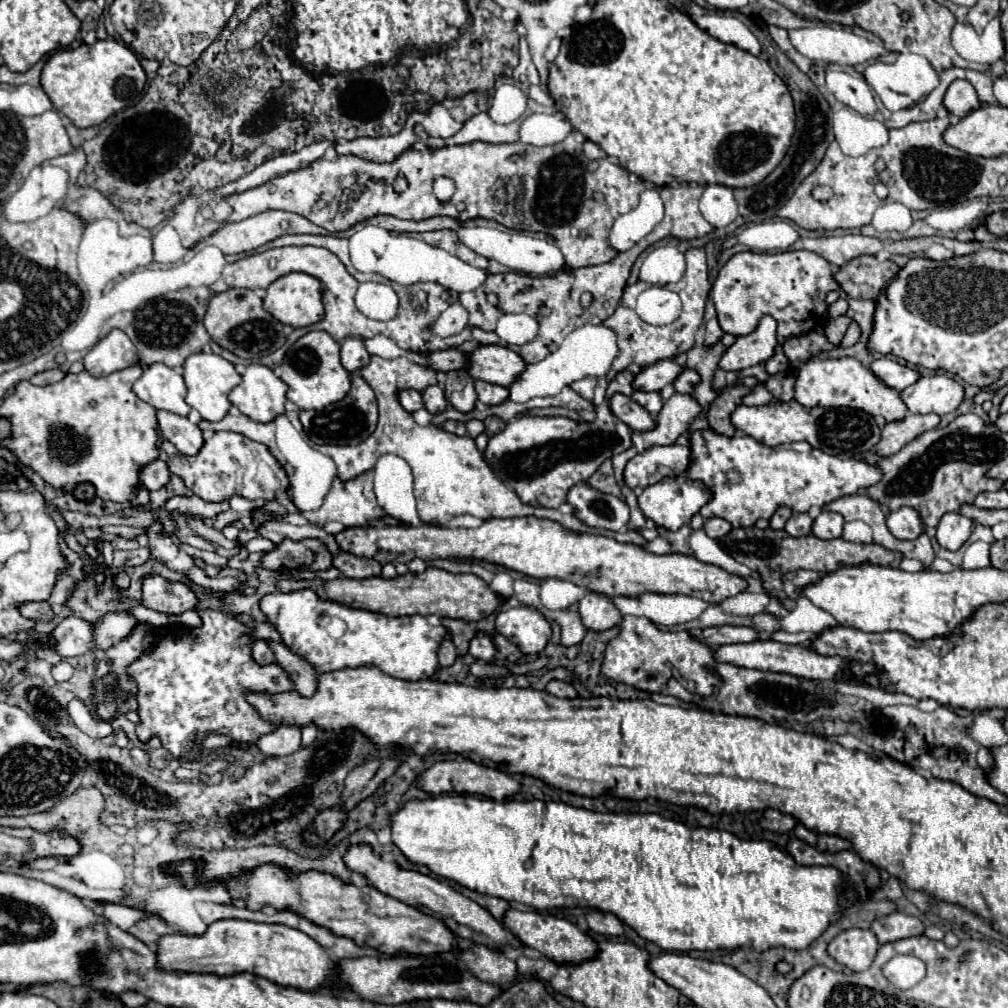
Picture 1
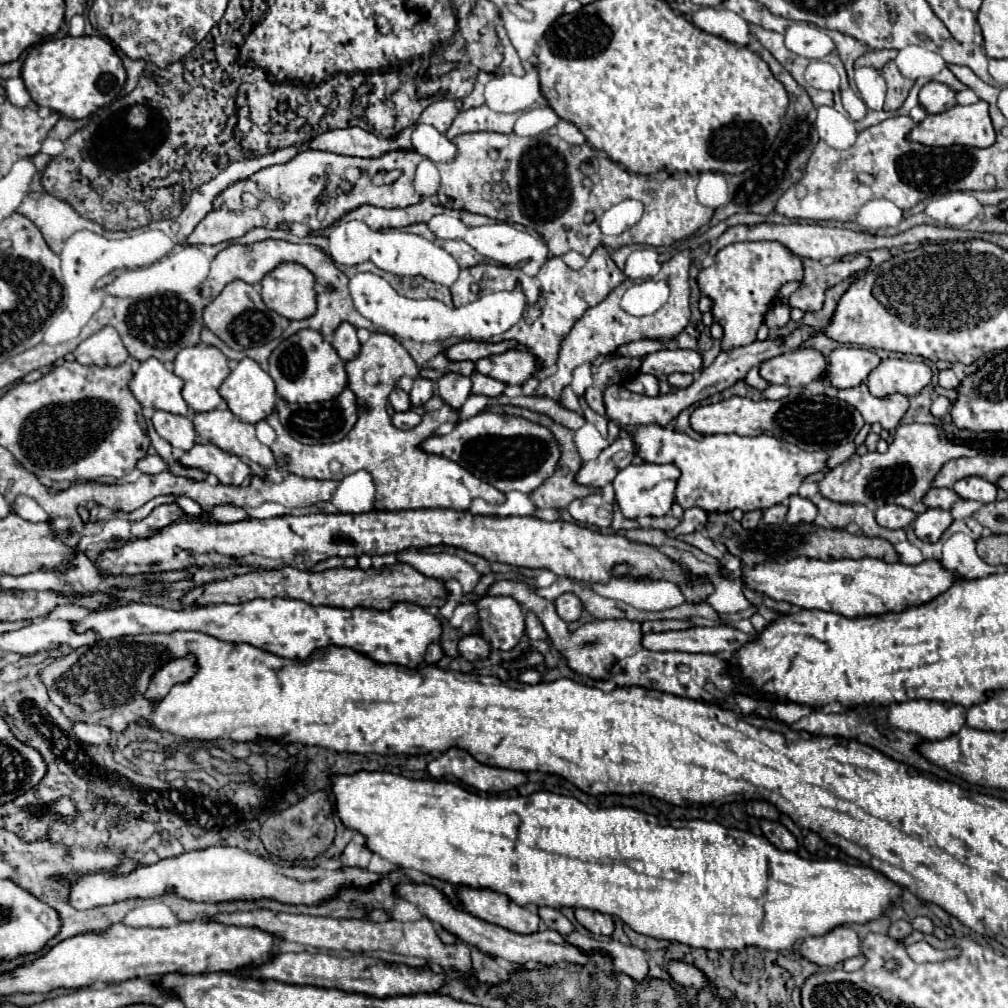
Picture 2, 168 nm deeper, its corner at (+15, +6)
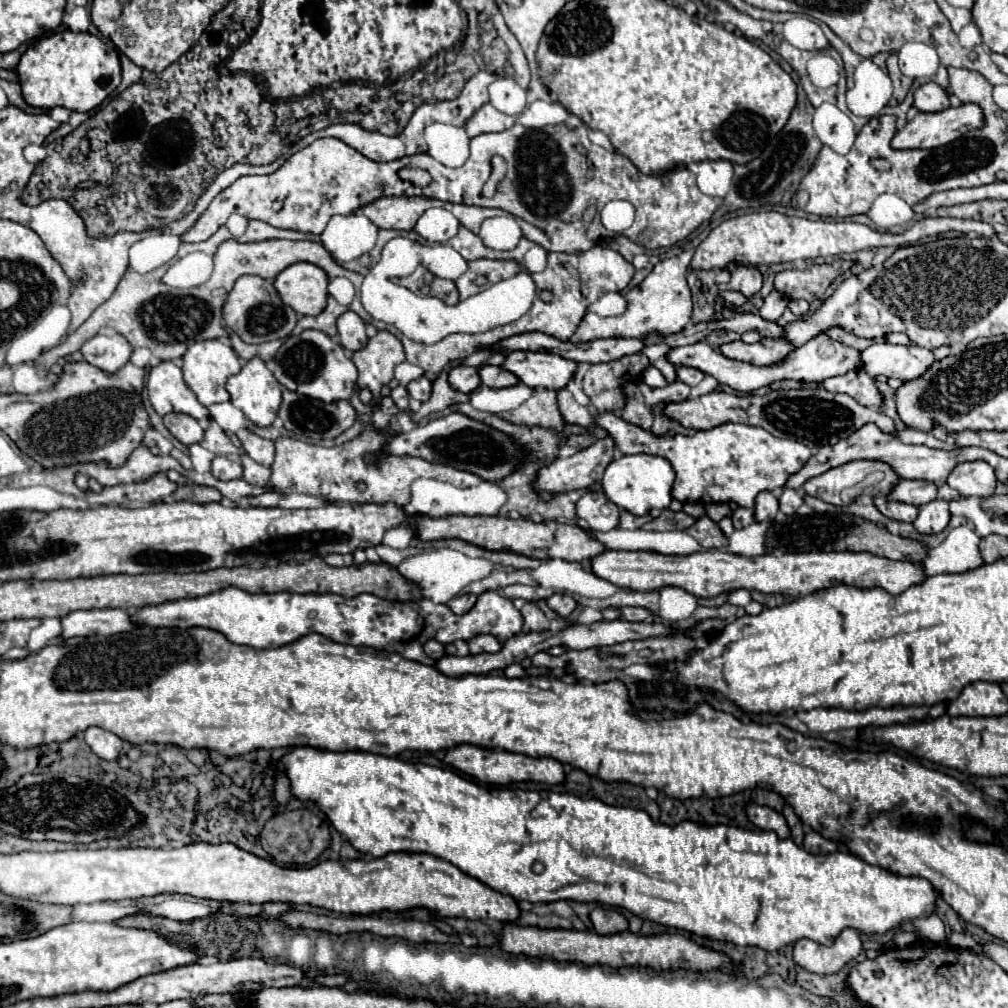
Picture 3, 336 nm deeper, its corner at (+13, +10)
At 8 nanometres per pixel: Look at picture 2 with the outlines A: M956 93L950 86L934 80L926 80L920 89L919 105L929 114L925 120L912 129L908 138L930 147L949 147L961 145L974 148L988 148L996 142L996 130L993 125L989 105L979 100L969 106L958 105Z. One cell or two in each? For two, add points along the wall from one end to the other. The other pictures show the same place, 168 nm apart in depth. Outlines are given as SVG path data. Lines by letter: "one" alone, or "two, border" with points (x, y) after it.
A: two, border (957, 105), (953, 105), (939, 113), (929, 114)

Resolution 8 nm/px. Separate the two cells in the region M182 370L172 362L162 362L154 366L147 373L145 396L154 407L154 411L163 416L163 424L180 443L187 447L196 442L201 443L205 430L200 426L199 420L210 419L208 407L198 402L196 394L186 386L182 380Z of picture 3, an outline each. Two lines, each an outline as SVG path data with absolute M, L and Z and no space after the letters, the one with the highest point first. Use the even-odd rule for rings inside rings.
M162 362L147 373L145 396L160 416L171 412L188 414L196 420L210 419L208 407L198 402L196 394L182 380L182 370L172 362Z
M171 412L163 417L163 424L167 430L187 447L196 444L196 442L201 443L204 438L205 430L202 429L198 421L188 414L178 412Z

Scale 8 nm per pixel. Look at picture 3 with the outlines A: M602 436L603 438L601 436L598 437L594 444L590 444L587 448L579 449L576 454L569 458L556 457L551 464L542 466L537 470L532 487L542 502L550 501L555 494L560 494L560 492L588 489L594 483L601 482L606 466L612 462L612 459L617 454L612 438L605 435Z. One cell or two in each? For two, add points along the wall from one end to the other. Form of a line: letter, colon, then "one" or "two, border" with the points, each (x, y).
A: one

